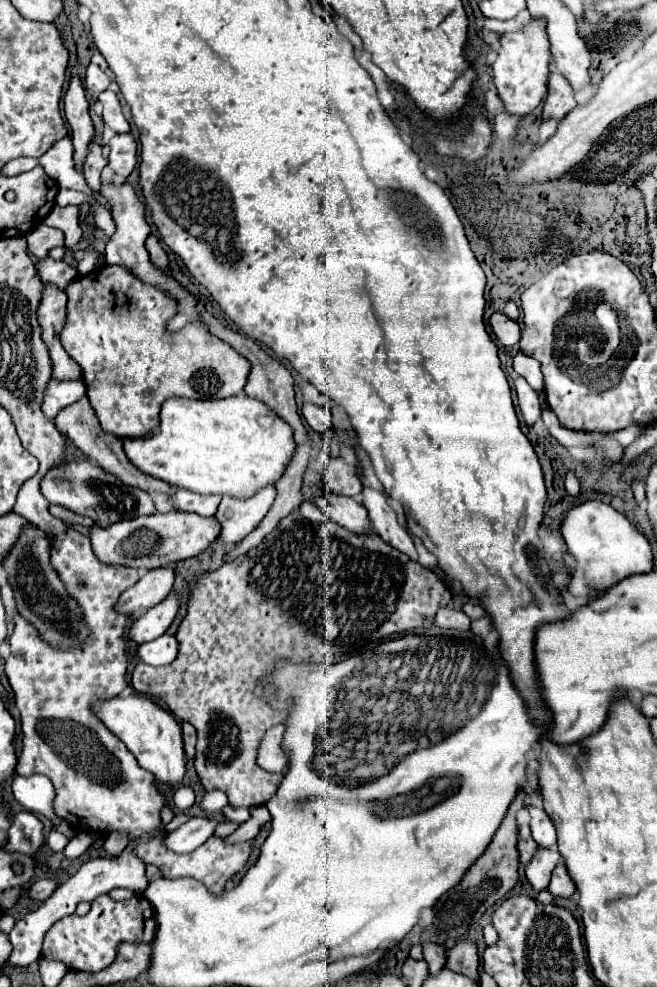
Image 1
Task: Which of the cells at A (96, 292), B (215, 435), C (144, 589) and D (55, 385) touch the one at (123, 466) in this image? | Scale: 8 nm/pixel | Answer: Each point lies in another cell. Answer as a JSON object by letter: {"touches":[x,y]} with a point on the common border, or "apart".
{"A":{"touches":[99,422]},"B":{"touches":[143,470]},"C":"apart","D":{"touches":[68,404]}}

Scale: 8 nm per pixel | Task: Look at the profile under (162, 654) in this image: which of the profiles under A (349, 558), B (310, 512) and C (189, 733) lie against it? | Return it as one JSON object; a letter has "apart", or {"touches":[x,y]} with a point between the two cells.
{"A":{"touches":[167,664]},"B":"apart","C":"apart"}

